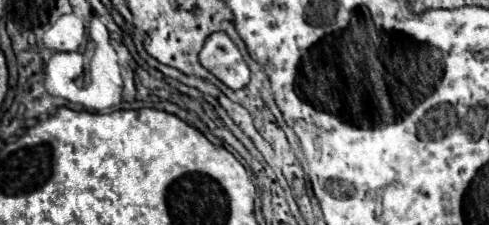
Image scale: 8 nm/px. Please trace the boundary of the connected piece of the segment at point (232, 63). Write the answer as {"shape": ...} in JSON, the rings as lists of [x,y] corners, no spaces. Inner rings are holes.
{"shape":[[[212,33],[200,53],[202,67],[216,75],[224,85],[238,91],[248,85],[250,71],[244,63],[238,47],[226,37],[226,33]]]}

